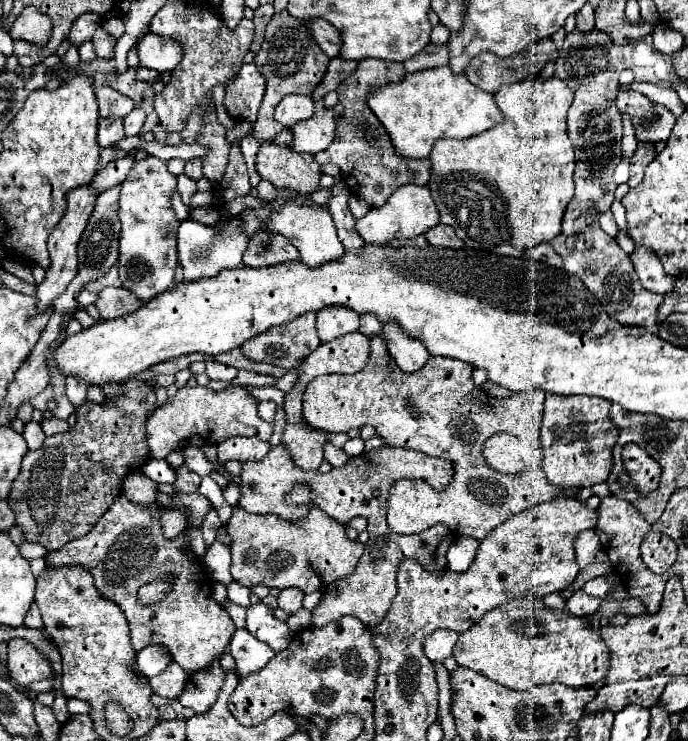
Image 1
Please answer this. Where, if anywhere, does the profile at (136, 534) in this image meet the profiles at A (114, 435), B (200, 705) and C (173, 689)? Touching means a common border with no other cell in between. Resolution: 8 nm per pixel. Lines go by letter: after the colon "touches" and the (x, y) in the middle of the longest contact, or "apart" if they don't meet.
A: touches (90, 528)
B: touches (203, 670)
C: touches (181, 667)

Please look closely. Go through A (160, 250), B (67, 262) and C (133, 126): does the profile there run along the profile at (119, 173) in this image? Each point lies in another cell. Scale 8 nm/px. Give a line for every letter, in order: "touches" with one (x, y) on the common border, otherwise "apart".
A: touches (128, 172)
B: touches (92, 190)
C: apart

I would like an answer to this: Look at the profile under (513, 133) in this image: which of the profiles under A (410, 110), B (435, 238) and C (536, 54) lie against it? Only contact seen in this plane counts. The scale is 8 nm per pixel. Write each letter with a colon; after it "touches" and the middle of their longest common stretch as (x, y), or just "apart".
A: touches (476, 134)
B: touches (455, 232)
C: touches (514, 82)

